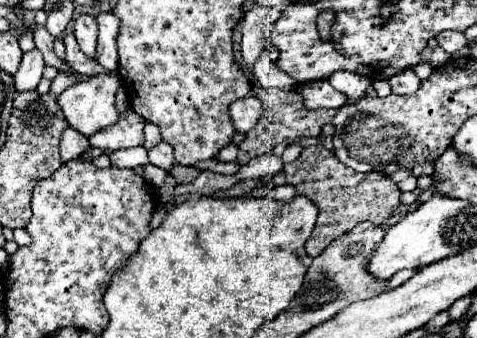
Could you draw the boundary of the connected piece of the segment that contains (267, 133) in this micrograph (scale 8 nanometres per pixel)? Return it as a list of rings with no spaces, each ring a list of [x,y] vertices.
[[[260,89],[260,99],[264,99],[264,113],[260,121],[248,131],[246,139],[238,145],[238,165],[246,165],[250,159],[270,153],[280,141],[286,137],[318,137],[322,131],[322,125],[332,119],[332,113],[328,109],[316,109],[308,111],[304,107],[304,99],[300,99],[298,91],[282,91],[282,89]]]

